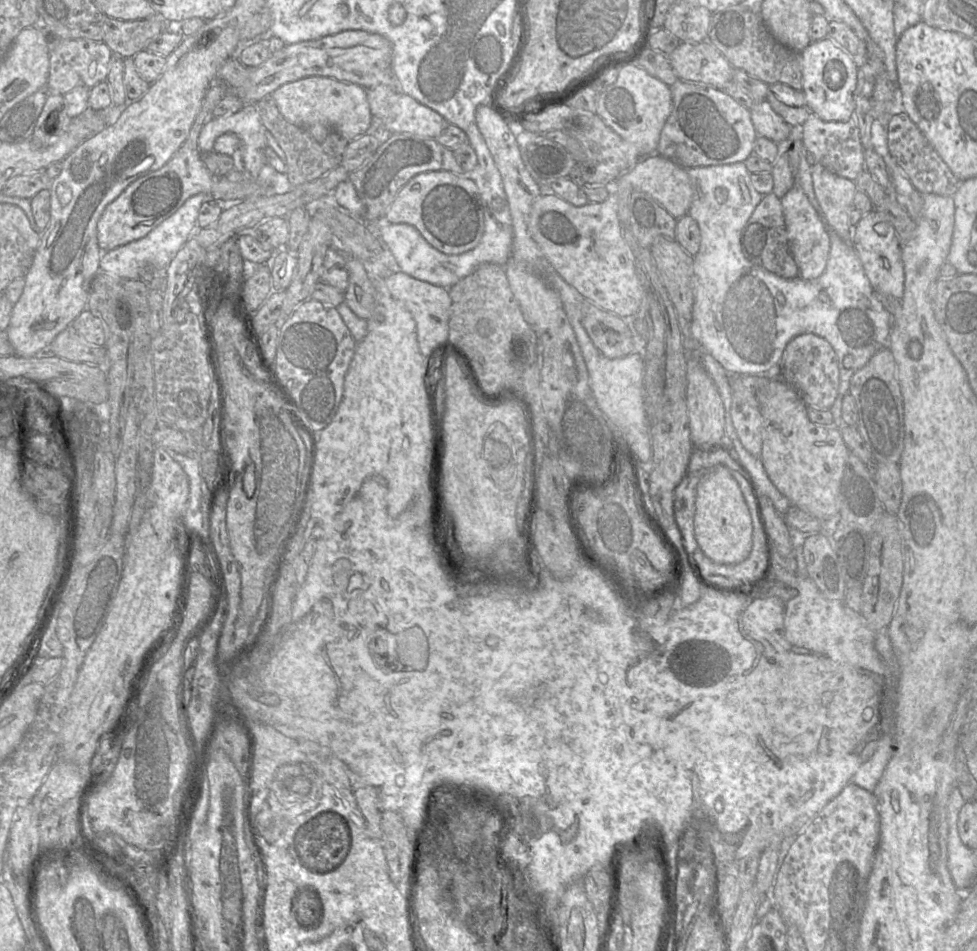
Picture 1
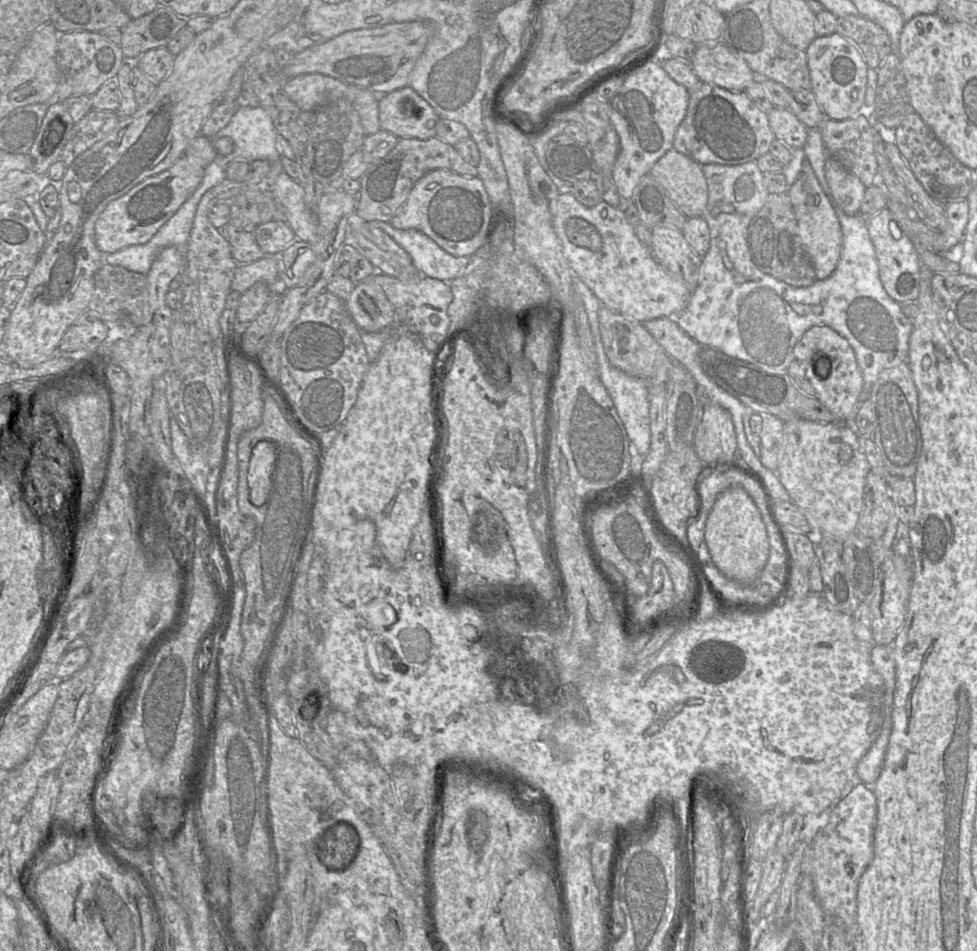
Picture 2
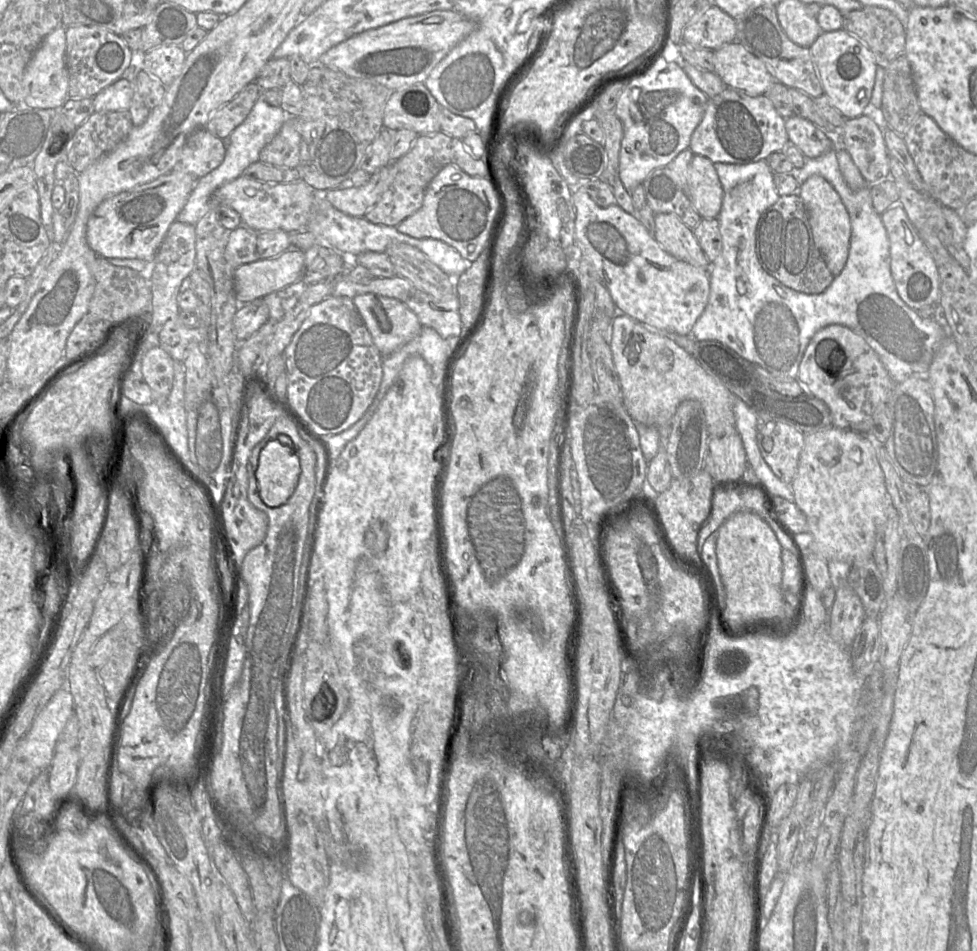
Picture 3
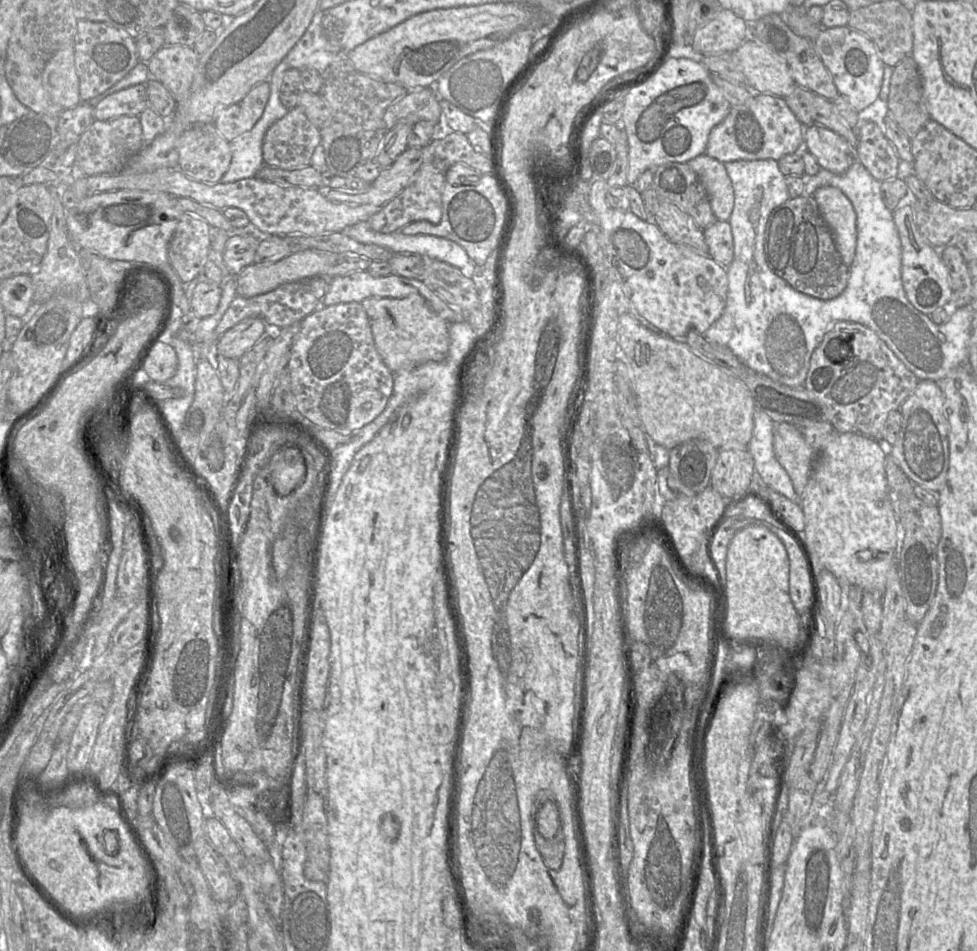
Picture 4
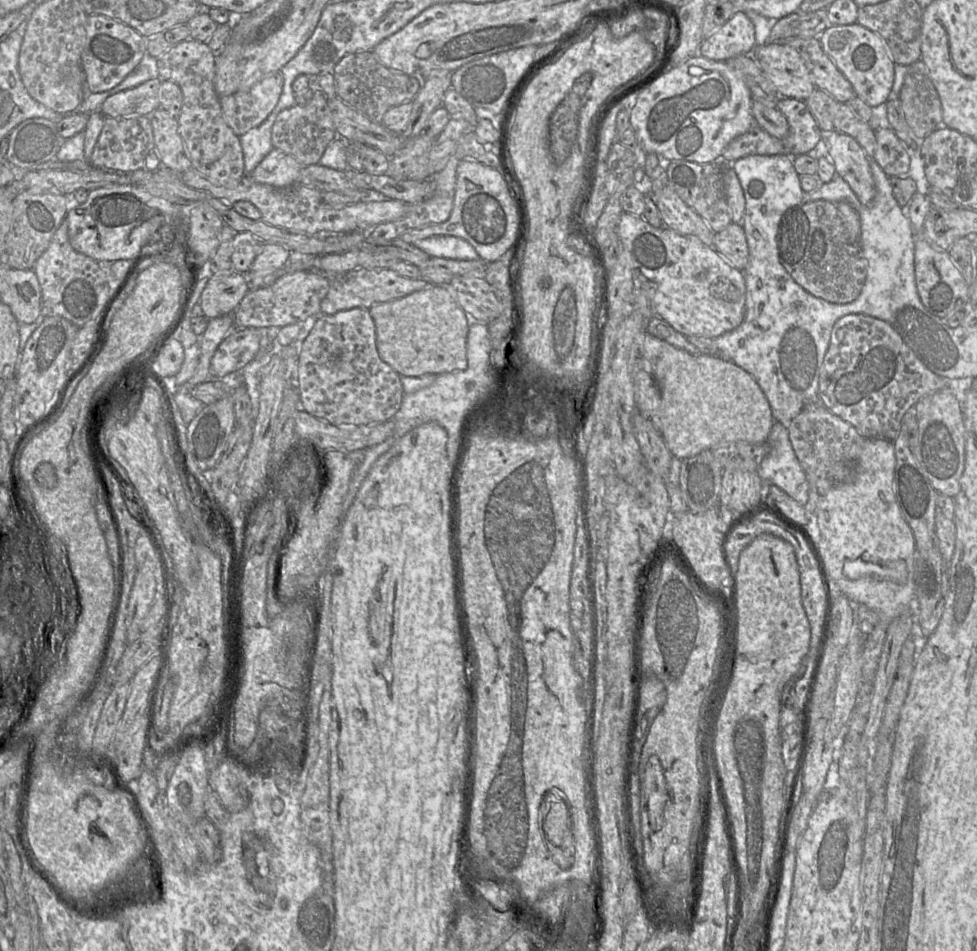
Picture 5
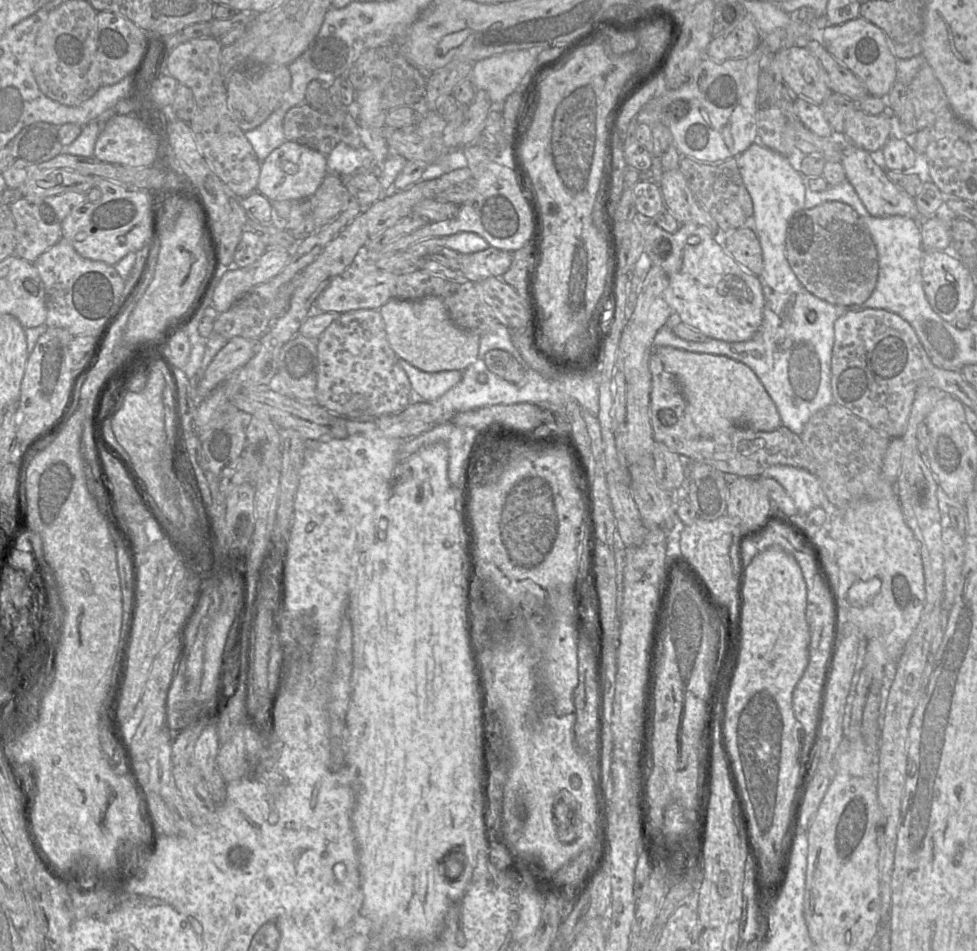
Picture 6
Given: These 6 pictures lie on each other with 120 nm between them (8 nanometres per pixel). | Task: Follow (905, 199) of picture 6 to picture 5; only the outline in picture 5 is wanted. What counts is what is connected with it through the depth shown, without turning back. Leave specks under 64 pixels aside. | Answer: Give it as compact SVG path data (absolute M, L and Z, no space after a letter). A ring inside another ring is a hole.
M832 130L823 132L825 153L862 204L869 204L876 195L869 158L859 143L851 136Z

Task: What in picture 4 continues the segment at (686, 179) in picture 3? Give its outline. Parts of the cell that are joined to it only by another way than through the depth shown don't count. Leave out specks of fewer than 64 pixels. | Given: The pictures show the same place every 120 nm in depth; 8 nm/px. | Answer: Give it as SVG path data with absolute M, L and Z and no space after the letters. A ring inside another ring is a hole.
M701 154L687 162L704 186L717 220L728 221L734 206L734 190L724 163Z

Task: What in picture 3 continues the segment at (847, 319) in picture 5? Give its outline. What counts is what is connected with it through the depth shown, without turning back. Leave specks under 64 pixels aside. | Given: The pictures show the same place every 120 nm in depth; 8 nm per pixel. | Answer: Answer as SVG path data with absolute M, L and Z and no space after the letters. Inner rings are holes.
M840 324L827 325L814 334L804 351L797 380L828 406L832 426L861 434L870 431L875 411L886 405L896 384L864 338Z

